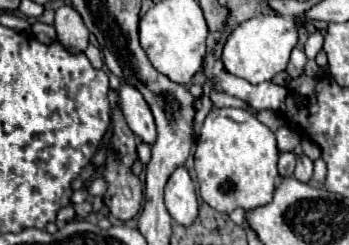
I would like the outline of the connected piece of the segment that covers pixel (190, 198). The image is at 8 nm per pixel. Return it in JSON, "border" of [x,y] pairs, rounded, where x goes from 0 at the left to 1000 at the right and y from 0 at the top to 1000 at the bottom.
{"border":[[[533,686],[499,694],[476,751],[470,816],[493,898],[516,922],[544,922],[544,906],[567,890],[567,800]]]}

